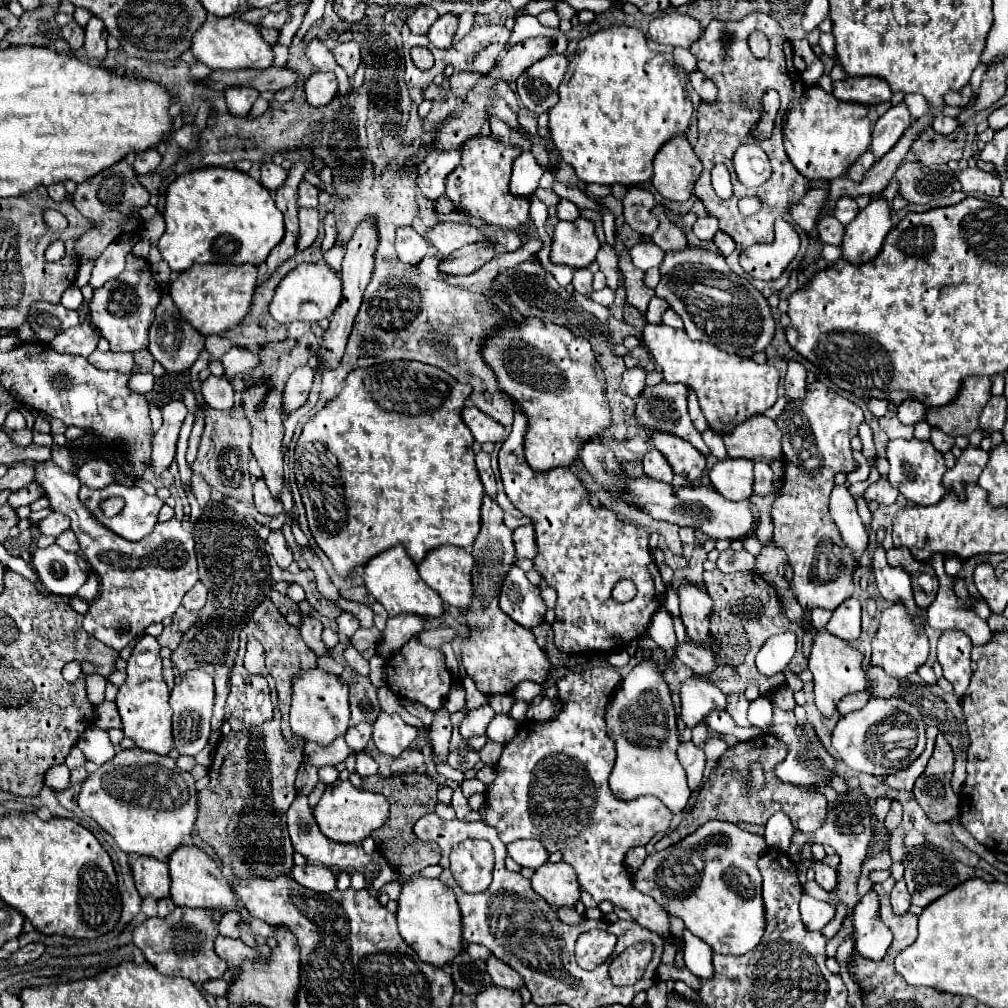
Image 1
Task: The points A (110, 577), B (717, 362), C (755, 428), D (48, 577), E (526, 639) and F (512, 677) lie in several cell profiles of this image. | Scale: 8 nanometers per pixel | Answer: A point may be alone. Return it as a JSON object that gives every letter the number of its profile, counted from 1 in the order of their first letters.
{"A":1,"B":2,"C":3,"D":4,"E":5,"F":5}

